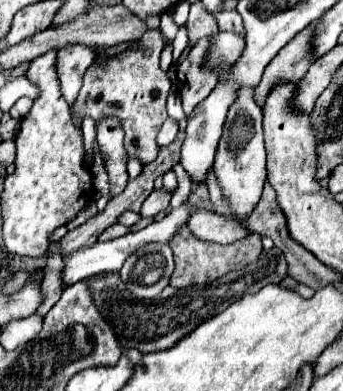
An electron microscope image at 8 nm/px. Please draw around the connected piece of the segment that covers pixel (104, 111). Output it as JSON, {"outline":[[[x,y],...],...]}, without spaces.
{"outline":[[[147,29],[137,41],[133,41],[133,47],[127,49],[127,53],[121,53],[119,57],[111,57],[107,61],[107,69],[99,69],[99,53],[103,53],[105,47],[97,47],[95,61],[87,69],[83,77],[83,87],[79,91],[79,97],[71,105],[71,111],[79,117],[91,117],[93,121],[101,121],[105,117],[117,117],[123,131],[125,131],[125,149],[131,159],[139,159],[141,165],[147,165],[155,161],[159,153],[157,145],[157,133],[161,125],[167,119],[165,111],[165,99],[169,95],[171,81],[165,71],[159,67],[159,55],[163,49],[163,35],[159,29]]]}

